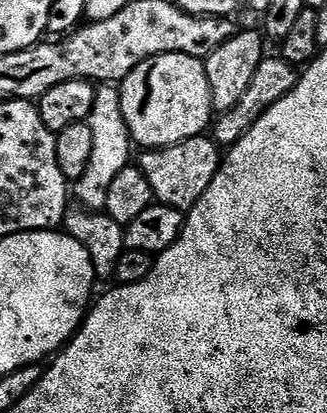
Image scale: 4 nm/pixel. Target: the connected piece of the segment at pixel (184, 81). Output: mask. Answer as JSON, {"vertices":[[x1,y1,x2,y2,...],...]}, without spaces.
{"vertices":[[170,53,145,59,118,86,121,99,121,115,125,115,125,123,131,132,132,142,136,146,148,149,164,149,170,145,181,143,185,139,193,139,208,132,213,121,211,92,209,91,209,75,206,64,200,58]]}

